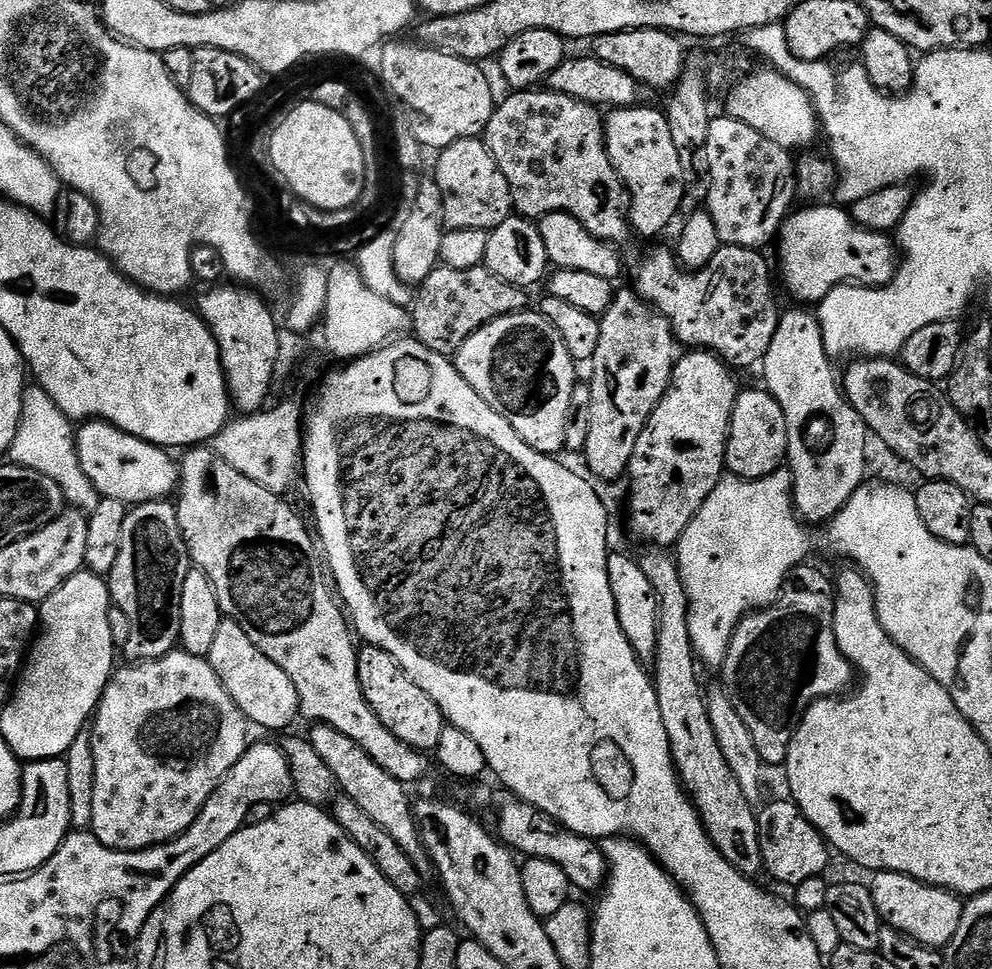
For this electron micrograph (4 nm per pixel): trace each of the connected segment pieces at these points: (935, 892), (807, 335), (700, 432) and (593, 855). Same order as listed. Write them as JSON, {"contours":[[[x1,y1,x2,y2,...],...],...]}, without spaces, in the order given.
{"contours":[[[878,872,871,879,870,887,874,906,878,906,878,914,887,927,898,930,903,936,909,936,914,942,927,948,947,949,954,934,958,934,958,922,962,922,965,901,961,897,954,892,947,892,945,888,931,888,930,885,922,883,921,880,915,880,906,874,898,874,897,872]],[[792,306,781,315,774,342,766,350,762,361,764,368,763,387,782,406,786,414,788,431,788,458,786,467,792,473,792,502,796,506,796,515,809,525,823,525,838,515,846,502,865,483,864,471,868,468,868,440,870,433,866,422,854,410,854,406,844,398,838,372,832,369,833,357,828,355,822,342,822,330,815,311,804,306]],[[688,350,673,363,668,393,658,402,654,414,650,414,648,425,638,438,638,446,634,446,626,473,627,479,632,479,632,493,628,496,628,528,638,539,648,543,645,545,660,550,676,545,686,526,690,526,694,514,702,510,706,498,710,498,714,486,718,486,725,475,728,427,738,395,736,380,732,375,733,369,715,352]],[[479,784,475,785,476,793,472,796,473,802,476,803,475,811,493,812,496,815,494,832,501,844,521,857,545,860,562,866,562,870,566,870,566,878,570,878,573,889,580,891,581,888,584,892,599,893,605,887,610,869,604,849,597,841,579,836,576,832,569,832,545,812,537,812,533,804,519,800,503,786,497,787,498,790,495,792,490,785]]]}

